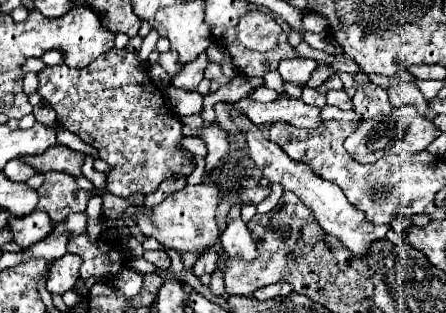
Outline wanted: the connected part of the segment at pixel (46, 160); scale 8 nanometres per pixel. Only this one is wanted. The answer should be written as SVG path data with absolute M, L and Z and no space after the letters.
M56 145L52 149L48 149L42 155L34 155L34 157L22 157L22 161L26 161L28 165L32 165L36 171L40 173L48 173L48 171L64 171L70 173L72 177L82 177L82 163L84 163L84 155L76 153L64 145Z

